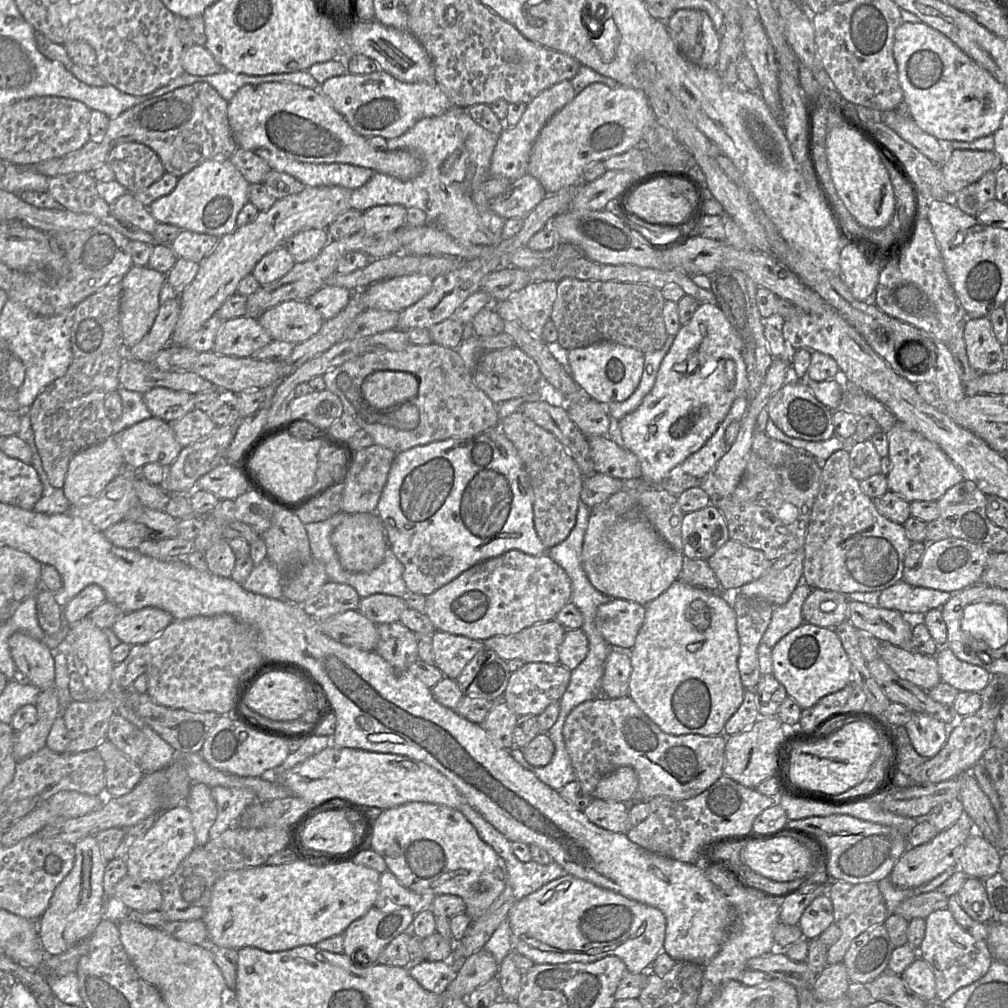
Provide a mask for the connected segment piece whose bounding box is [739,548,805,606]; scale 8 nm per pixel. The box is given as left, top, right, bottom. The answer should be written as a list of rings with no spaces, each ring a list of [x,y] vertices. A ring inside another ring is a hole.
[[[804,548],[772,561],[771,566],[757,580],[739,588],[748,597],[761,598],[774,606],[785,604],[803,581]]]

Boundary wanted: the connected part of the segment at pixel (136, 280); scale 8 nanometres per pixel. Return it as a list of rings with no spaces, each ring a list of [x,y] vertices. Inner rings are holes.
[[[132,266],[122,278],[122,296],[120,302],[120,323],[122,336],[127,348],[139,343],[149,332],[159,310],[160,290],[167,279],[163,274],[148,266]]]

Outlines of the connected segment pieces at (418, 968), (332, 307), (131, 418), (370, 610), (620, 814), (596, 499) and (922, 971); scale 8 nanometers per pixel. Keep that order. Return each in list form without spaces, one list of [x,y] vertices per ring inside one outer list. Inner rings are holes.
[[[422,961],[408,968],[410,975],[426,990],[443,994],[458,972],[448,961]]]
[[[326,285],[312,295],[308,302],[320,313],[324,321],[327,321],[349,304],[352,294],[352,291],[344,287]]]
[[[121,386],[118,387],[117,392],[121,398],[123,410],[121,416],[112,421],[113,435],[153,416],[146,406],[142,394]]]
[[[373,594],[361,598],[358,611],[375,624],[399,622],[400,616],[408,608],[402,597]]]
[[[594,798],[584,813],[597,826],[626,834],[632,828],[629,821],[629,807],[630,804],[625,802]]]
[[[594,472],[583,478],[580,501],[592,508],[604,503],[610,496],[619,492],[621,487],[621,479]]]
[[[917,957],[900,975],[905,984],[927,1003],[936,1001],[936,977],[930,965]]]

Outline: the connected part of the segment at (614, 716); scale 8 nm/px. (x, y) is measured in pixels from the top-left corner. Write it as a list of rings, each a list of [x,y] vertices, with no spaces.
[[[600,695],[584,701],[571,710],[563,726],[565,746],[583,789],[592,795],[603,777],[621,766],[630,766],[639,779],[636,801],[648,801],[655,796],[684,800],[705,791],[723,775],[727,736],[730,735],[667,734],[628,695],[616,699]]]

